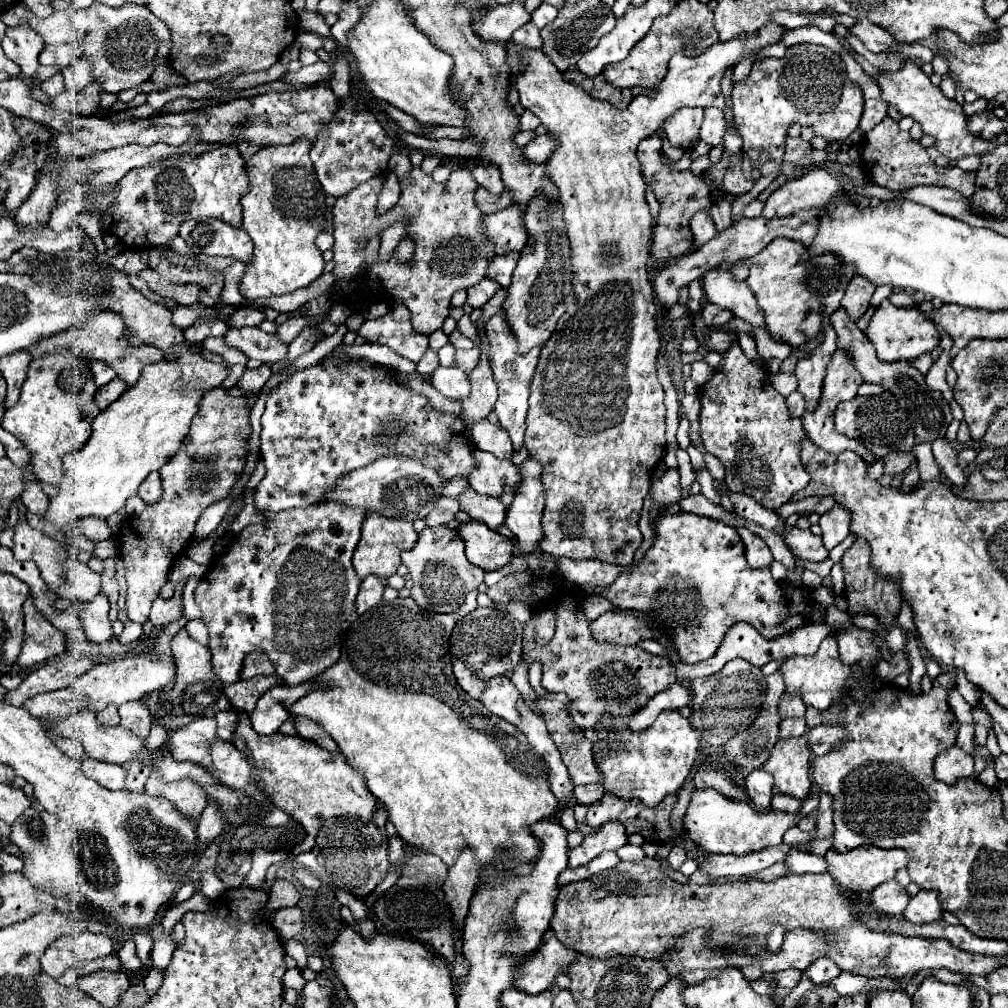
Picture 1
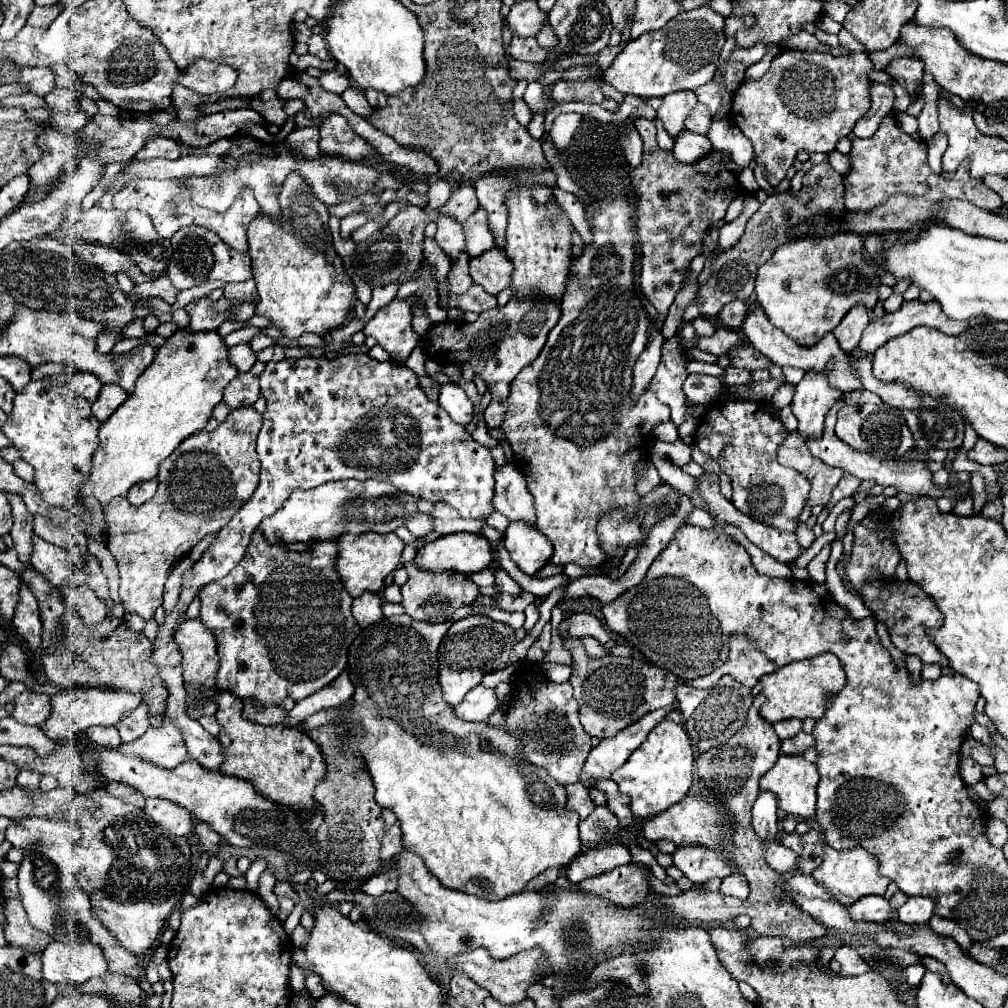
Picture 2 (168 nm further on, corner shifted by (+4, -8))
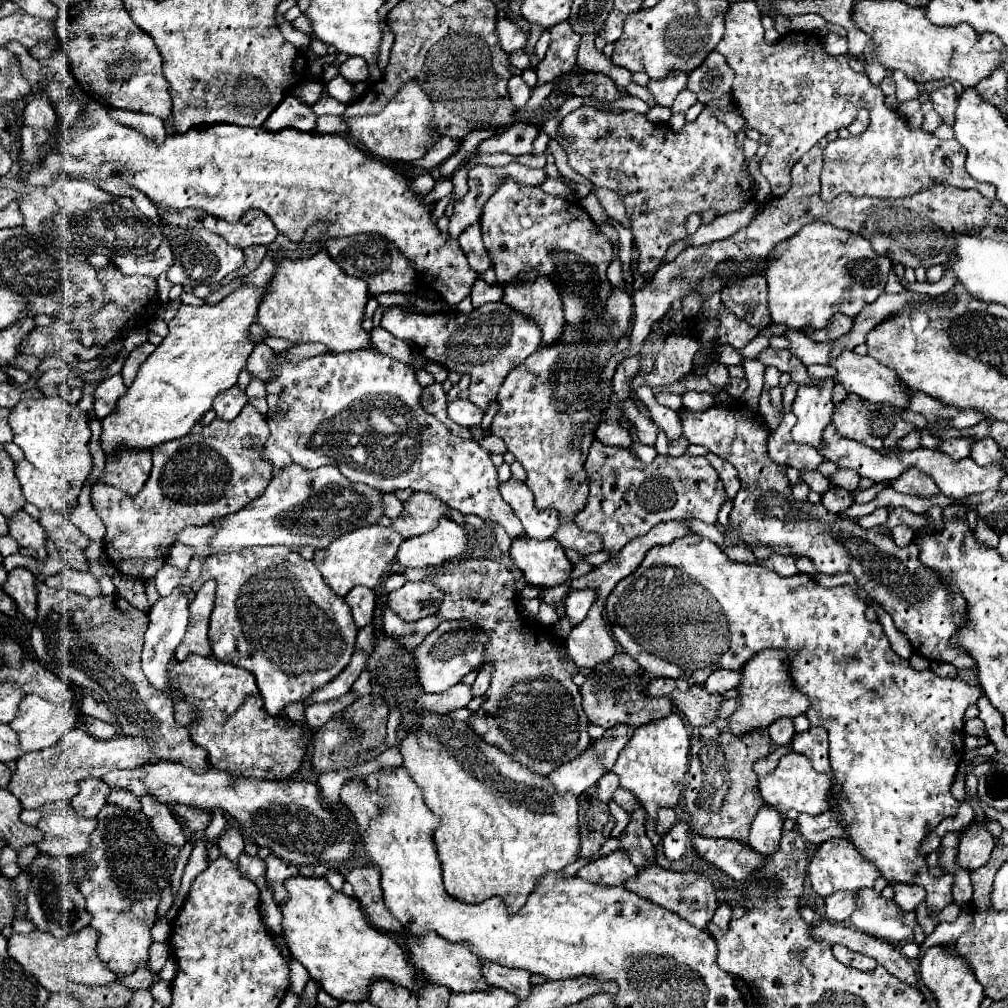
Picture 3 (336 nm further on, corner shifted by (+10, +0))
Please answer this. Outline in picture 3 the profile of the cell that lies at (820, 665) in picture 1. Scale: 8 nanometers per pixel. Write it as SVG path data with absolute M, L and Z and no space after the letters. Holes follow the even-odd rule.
M764 650L748 658L742 668L742 680L736 690L740 704L728 718L734 736L744 736L746 732L750 734L754 728L768 728L778 718L794 718L798 714L804 714L810 706L808 698L798 692L790 682L784 650Z

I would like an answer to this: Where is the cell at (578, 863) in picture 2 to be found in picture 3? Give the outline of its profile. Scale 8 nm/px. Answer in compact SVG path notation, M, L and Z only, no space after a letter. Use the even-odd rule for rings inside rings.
M624 850L610 852L602 860L592 862L590 866L594 870L594 880L596 880L596 874L604 876L604 882L598 882L604 886L624 886L626 880L636 878L636 874L638 874L638 870L634 868L634 864L630 862L630 858Z

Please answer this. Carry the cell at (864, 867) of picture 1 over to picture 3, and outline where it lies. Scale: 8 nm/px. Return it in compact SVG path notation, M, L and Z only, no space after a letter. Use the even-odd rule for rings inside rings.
M828 840L824 844L818 846L818 850L814 852L810 864L808 864L808 876L810 876L810 882L812 882L812 888L818 896L826 898L830 896L832 892L838 892L838 890L858 890L858 888L872 888L874 886L874 880L880 876L878 868L868 862L856 848L850 840Z

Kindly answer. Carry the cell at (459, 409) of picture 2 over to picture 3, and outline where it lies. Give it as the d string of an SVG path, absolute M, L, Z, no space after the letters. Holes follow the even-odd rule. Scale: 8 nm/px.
M454 400L448 404L448 416L460 424L460 426L466 426L466 428L480 428L482 426L482 416L484 412L474 406L472 402L468 400Z

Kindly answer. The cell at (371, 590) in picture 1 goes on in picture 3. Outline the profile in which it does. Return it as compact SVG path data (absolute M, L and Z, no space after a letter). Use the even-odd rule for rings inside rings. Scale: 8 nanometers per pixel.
M356 586L346 594L346 604L352 608L352 616L358 628L366 626L372 620L374 606L376 606L376 594L374 590L366 586Z

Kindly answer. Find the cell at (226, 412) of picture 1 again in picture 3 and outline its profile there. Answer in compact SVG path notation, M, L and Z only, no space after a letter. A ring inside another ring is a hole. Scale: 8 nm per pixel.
M246 404L238 414L238 418L232 422L216 418L212 424L204 426L198 434L188 434L186 438L178 438L178 442L162 442L158 450L152 450L154 466L150 478L136 496L128 496L122 490L102 482L94 484L92 506L106 524L104 550L110 564L124 576L150 580L162 568L166 560L164 554L176 542L178 532L182 528L210 524L212 518L238 512L242 506L258 498L272 478L272 466L262 458L262 444L266 442L268 436L270 430L266 426L266 418L252 404Z

